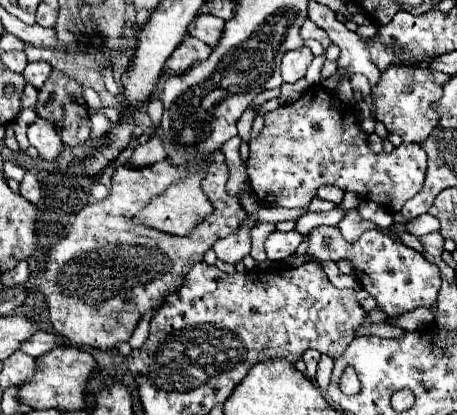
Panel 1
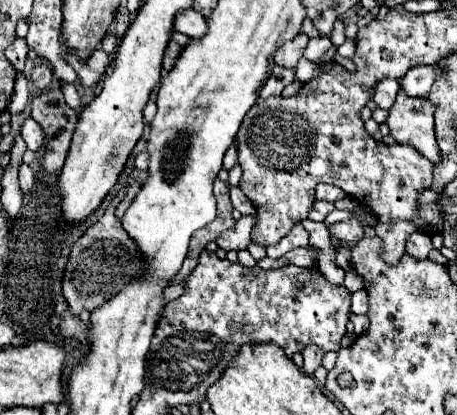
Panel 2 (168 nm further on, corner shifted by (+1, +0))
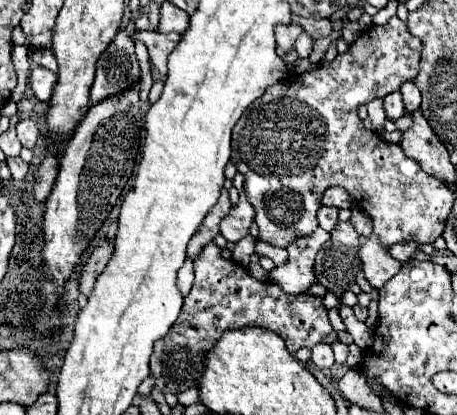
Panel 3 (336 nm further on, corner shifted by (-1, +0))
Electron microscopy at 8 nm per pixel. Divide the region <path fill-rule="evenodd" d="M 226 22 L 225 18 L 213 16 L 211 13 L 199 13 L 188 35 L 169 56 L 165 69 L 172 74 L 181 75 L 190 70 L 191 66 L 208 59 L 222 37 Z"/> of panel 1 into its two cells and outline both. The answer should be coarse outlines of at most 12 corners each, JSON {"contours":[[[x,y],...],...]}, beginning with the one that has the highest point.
{"contours":[[[199,13],[188,34],[214,49],[225,18]],[[188,34],[169,56],[165,69],[185,74],[208,59],[211,46]]]}

